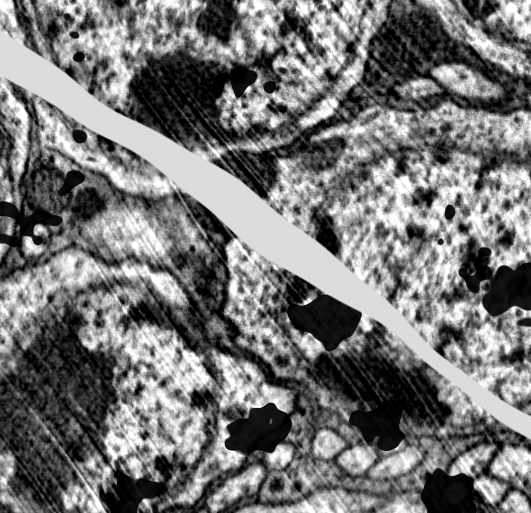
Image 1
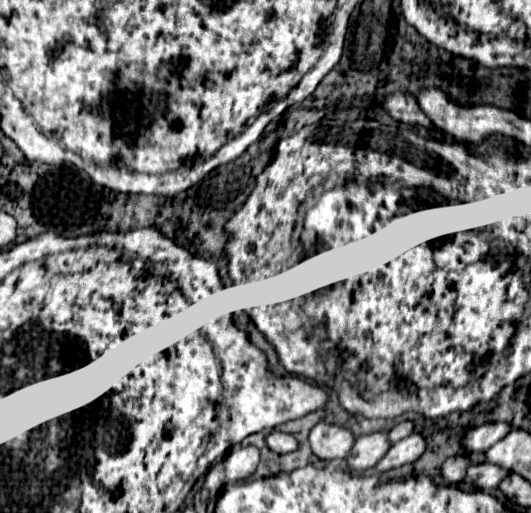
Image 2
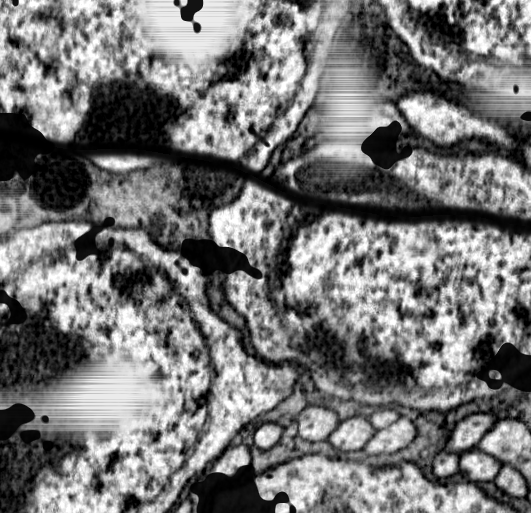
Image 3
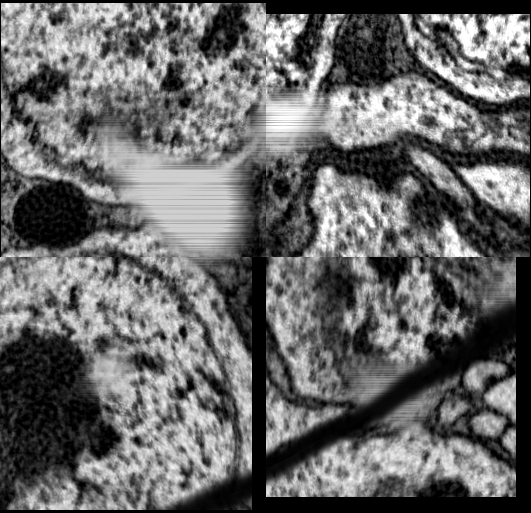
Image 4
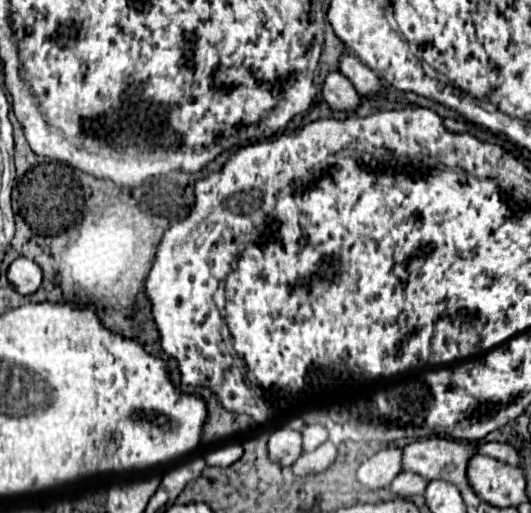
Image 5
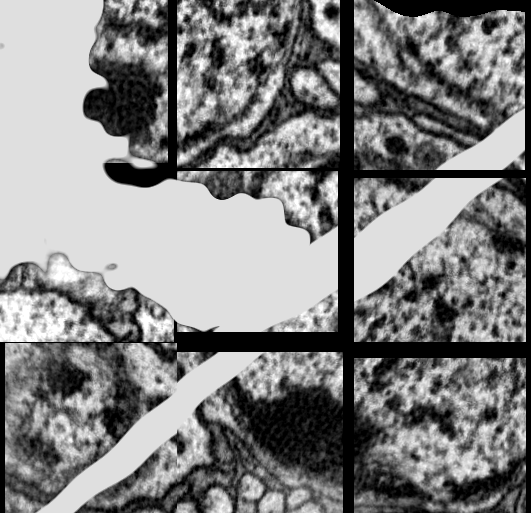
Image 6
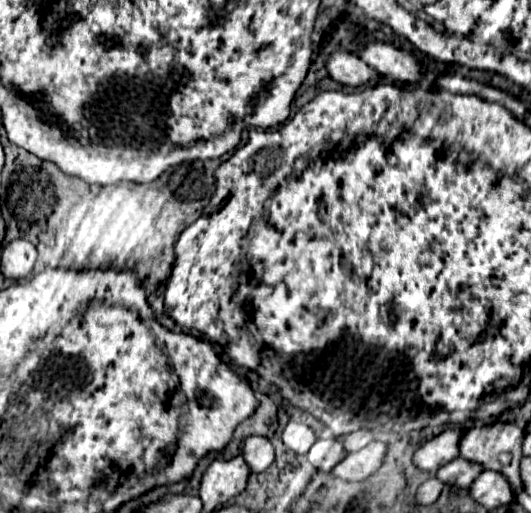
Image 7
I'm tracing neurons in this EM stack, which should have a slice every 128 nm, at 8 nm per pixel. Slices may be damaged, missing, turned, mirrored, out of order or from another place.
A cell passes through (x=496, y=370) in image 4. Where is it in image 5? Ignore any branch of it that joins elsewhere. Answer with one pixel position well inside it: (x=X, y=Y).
(x=378, y=472)

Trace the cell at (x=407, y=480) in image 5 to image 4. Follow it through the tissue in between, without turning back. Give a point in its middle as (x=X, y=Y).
(x=485, y=426)

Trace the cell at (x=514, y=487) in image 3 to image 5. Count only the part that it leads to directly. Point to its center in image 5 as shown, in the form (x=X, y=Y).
(x=445, y=500)

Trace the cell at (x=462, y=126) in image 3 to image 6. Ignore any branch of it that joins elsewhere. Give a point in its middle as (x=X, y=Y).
(x=359, y=89)

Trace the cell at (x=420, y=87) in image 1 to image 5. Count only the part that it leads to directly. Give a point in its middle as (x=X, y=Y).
(x=340, y=94)

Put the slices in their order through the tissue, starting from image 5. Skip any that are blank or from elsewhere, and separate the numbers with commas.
5, 6, 7, 1, 3, 2, 4

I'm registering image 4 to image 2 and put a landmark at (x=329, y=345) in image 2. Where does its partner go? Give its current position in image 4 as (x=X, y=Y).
(x=315, y=358)

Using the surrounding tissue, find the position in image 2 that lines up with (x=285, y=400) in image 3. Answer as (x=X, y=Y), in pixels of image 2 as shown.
(x=288, y=416)

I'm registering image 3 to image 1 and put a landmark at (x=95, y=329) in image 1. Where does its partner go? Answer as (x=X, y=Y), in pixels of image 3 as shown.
(x=71, y=311)

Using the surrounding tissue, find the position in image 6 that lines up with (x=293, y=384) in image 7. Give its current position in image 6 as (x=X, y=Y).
(x=263, y=433)

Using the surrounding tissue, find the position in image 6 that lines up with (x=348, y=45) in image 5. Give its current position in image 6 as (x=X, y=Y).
(x=316, y=34)

